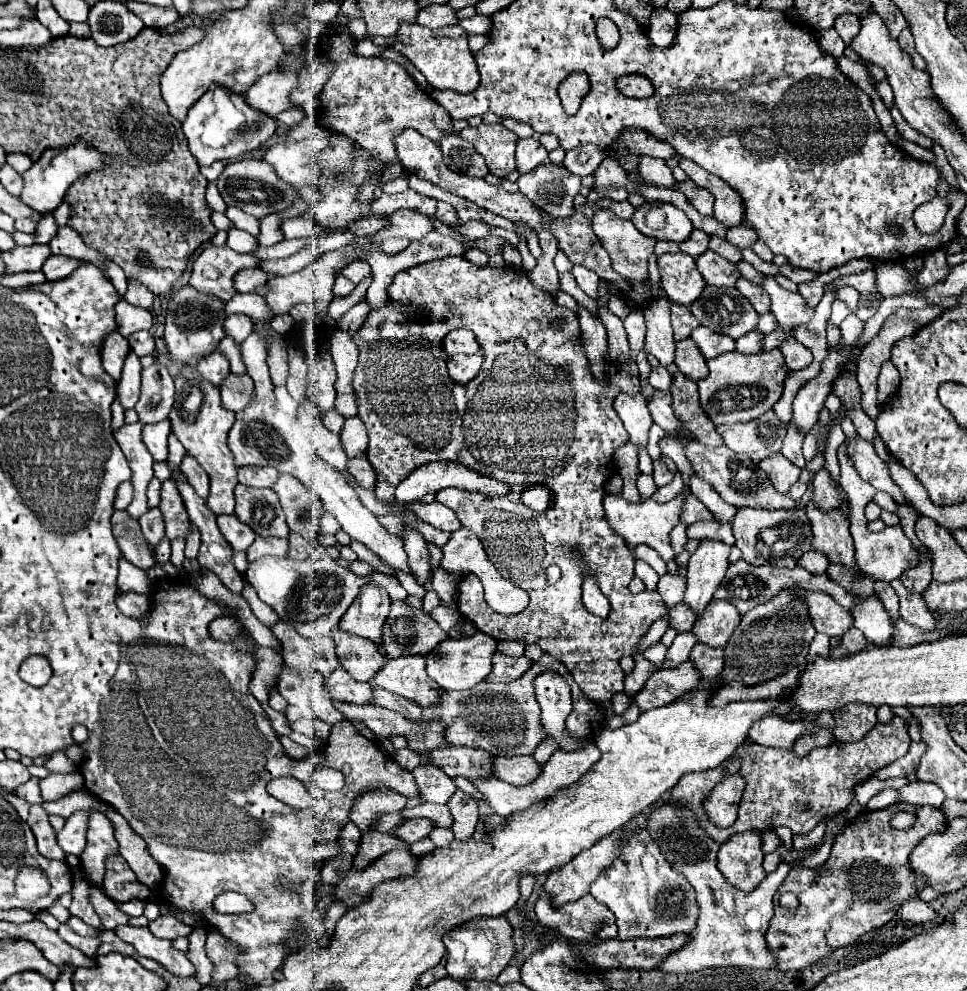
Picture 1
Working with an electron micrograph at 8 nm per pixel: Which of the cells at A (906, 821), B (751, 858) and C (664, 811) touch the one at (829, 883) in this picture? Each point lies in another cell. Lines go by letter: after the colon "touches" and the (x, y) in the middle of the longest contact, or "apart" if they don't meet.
A: touches (903, 828)
B: apart
C: touches (772, 917)

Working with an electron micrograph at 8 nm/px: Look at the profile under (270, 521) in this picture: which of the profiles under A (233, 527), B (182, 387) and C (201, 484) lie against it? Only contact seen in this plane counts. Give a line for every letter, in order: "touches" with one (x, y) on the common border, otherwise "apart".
A: touches (246, 524)
B: touches (234, 498)
C: apart

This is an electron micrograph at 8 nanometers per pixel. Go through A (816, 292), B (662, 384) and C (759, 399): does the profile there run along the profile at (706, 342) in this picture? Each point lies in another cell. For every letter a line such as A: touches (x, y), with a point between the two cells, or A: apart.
A: apart
B: apart
C: touches (721, 354)

